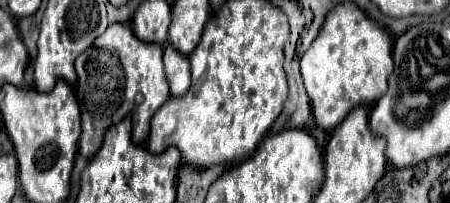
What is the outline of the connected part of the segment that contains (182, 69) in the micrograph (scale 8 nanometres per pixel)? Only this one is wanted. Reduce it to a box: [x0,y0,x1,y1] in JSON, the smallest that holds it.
[165,45,189,95]

